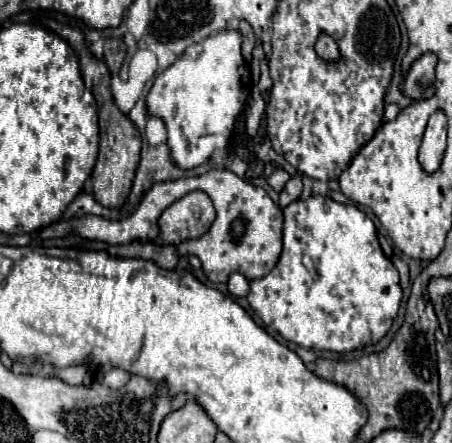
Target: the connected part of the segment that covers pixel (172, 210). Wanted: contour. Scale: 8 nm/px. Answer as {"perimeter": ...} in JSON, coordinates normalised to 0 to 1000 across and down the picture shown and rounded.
{"perimeter":[[[425,431],[381,458],[354,485],[354,526],[336,544],[341,553],[398,553],[403,544],[420,544],[447,535],[478,490],[473,463],[465,445],[447,431]]]}

